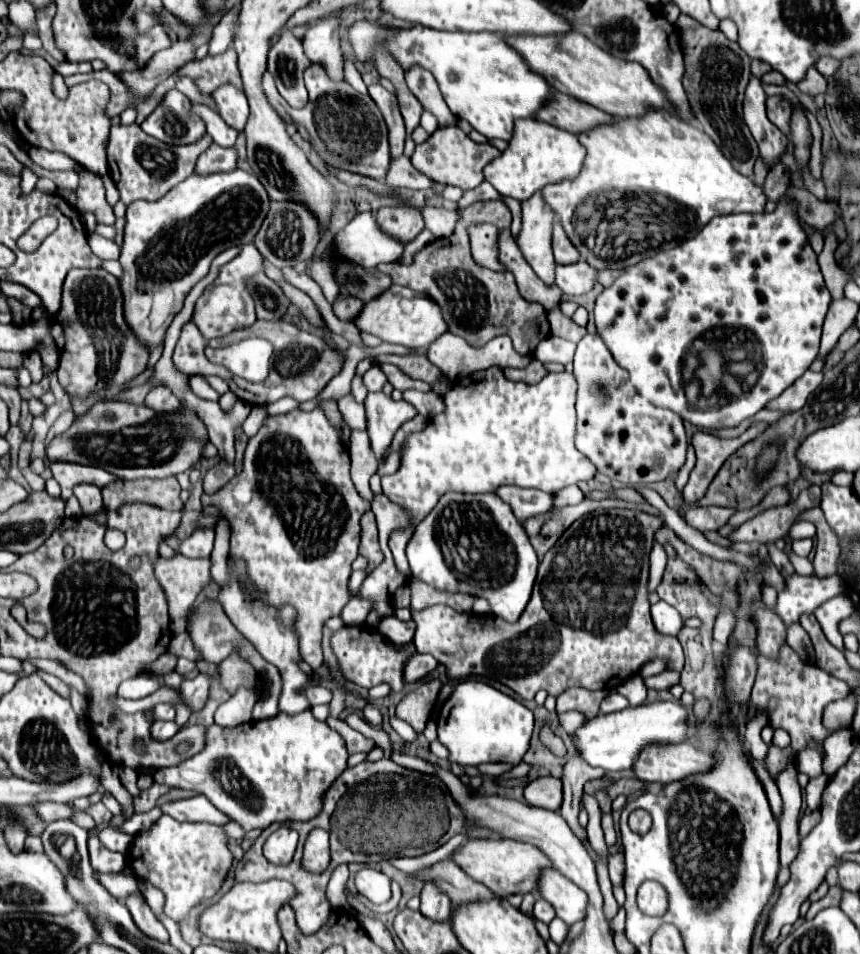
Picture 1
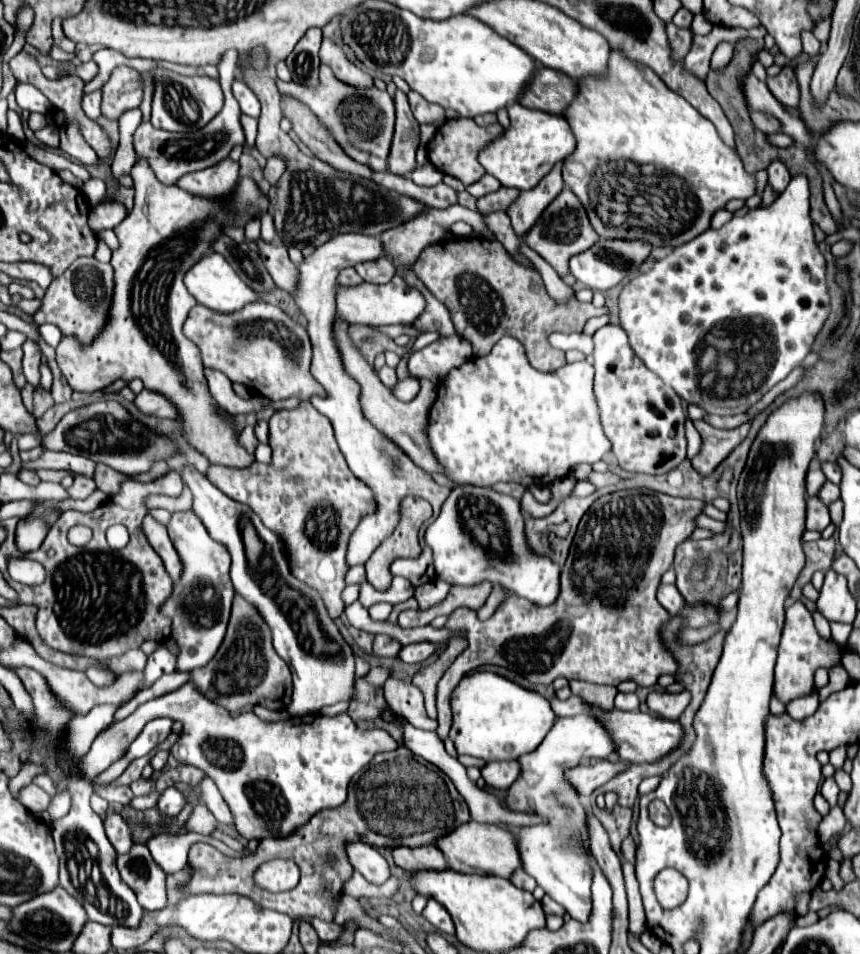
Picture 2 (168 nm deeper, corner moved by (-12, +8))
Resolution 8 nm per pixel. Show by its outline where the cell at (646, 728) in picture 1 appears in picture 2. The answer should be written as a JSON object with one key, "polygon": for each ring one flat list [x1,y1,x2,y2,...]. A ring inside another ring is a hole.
{"polygon":[[592,714,558,718,544,738,544,742,530,754,522,756,518,762,522,766,522,776,510,786,506,794,506,804,512,810,530,810,540,816,550,816,548,826,532,828,510,828,518,838,518,848,522,856,522,868,544,888,544,892,566,908,566,912,578,920,586,922,592,910,590,896,590,868,586,850,589,850,586,817,588,811,580,804,576,792,562,780,566,768,578,766,580,758,602,758,606,760,616,752,616,744]]}

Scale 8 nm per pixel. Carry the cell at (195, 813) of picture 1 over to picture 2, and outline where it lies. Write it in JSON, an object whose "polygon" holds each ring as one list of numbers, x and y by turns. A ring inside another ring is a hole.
{"polygon":[[174,786,166,788,164,794,162,794,160,800,158,800,158,808,160,808,160,814,162,814,164,818,174,818,174,816,178,816,178,814,184,810,186,804,188,804,188,798,186,798,178,788,174,788]]}

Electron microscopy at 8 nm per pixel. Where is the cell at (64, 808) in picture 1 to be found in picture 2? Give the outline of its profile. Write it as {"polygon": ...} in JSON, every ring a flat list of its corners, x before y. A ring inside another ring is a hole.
{"polygon":[[30,784,20,792,18,802,22,802,30,812,36,814,36,812,42,812,42,810,48,810,48,806,52,802,52,796,48,792,44,792,40,786]]}

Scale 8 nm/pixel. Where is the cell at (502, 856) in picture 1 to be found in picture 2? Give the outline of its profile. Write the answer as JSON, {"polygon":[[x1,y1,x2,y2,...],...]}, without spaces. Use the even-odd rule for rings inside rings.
{"polygon":[[470,820,470,822,462,824,458,830,440,838,436,842,436,846,444,852,450,868,456,872,462,872,462,874,510,878,518,868,522,868,522,860,520,860,520,852,518,852,518,840,508,828,502,828,502,826,478,824,478,822]]}

